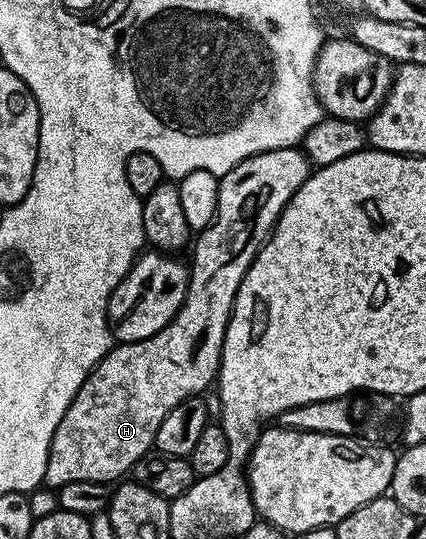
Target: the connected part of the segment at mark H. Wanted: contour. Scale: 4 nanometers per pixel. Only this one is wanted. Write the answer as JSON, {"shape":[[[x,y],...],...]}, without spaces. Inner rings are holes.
{"shape":[[[284,146],[278,150],[259,152],[247,160],[243,160],[235,168],[231,168],[231,172],[220,175],[217,211],[213,217],[212,224],[208,226],[206,230],[200,231],[200,233],[196,235],[195,241],[192,243],[191,251],[193,250],[193,262],[190,261],[188,263],[189,287],[187,288],[187,296],[183,300],[179,312],[175,312],[173,319],[171,319],[162,330],[155,332],[155,336],[147,336],[147,340],[135,340],[134,342],[123,342],[114,345],[105,353],[101,363],[89,373],[87,380],[71,400],[67,412],[63,412],[63,420],[59,420],[59,424],[53,427],[53,439],[51,440],[51,448],[49,449],[47,462],[45,463],[44,485],[46,487],[60,488],[72,482],[78,482],[79,480],[110,484],[109,482],[114,481],[113,483],[116,483],[118,480],[124,479],[126,475],[132,471],[134,464],[137,463],[140,458],[146,457],[146,455],[154,449],[157,433],[159,432],[159,424],[163,424],[163,420],[167,420],[167,412],[171,412],[171,408],[183,404],[183,400],[204,395],[206,393],[204,390],[207,389],[208,386],[210,389],[210,387],[214,385],[217,371],[221,369],[223,340],[225,339],[227,324],[229,323],[229,317],[231,316],[233,305],[235,304],[235,296],[239,292],[239,284],[243,284],[243,276],[247,276],[247,268],[251,268],[255,256],[261,251],[261,245],[269,240],[269,235],[273,232],[273,225],[279,220],[283,208],[289,203],[291,196],[295,192],[299,192],[301,185],[309,179],[310,173],[311,163],[304,149]]]}

